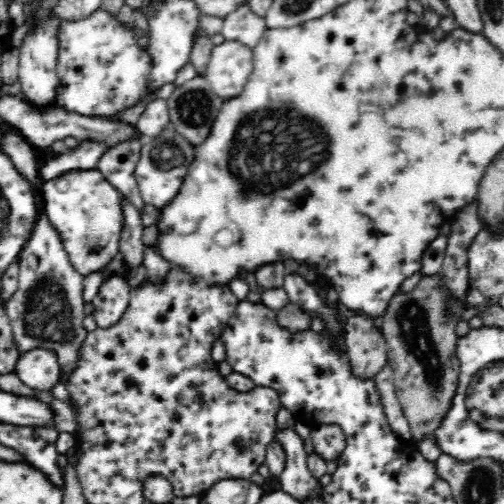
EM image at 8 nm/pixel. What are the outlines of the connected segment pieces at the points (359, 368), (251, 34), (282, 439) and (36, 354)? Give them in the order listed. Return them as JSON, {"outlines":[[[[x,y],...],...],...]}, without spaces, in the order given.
{"outlines":[[[[354,315],[345,320],[345,345],[353,373],[373,378],[389,364],[389,344],[378,321]]],[[[246,3],[240,5],[223,20],[221,33],[225,40],[237,40],[254,48],[265,29],[265,17],[256,16],[250,5]]],[[[284,426],[275,430],[275,441],[282,445],[286,453],[284,470],[279,474],[281,490],[291,494],[296,500],[306,500],[308,496],[321,494],[319,479],[312,477],[307,467],[308,452],[304,449],[304,440],[296,434],[293,426]]],[[[34,349],[22,354],[16,363],[16,374],[26,386],[50,390],[62,380],[58,355],[53,350]]]]}

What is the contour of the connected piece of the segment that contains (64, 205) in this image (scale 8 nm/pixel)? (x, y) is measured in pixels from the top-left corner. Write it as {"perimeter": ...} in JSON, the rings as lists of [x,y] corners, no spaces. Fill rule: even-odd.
{"perimeter":[[[96,169],[68,172],[42,183],[42,188],[43,208],[54,229],[58,228],[73,267],[84,276],[104,268],[118,254],[120,232],[125,228],[125,197]]]}

